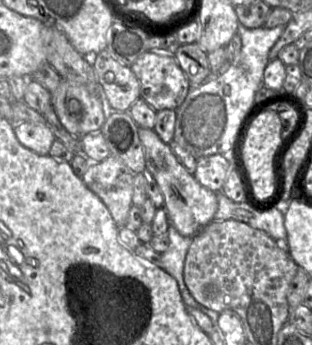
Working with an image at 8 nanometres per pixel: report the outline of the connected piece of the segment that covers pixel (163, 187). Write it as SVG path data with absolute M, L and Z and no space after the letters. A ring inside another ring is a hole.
M139 127L138 135L144 148L146 171L153 176L164 196L163 208L169 223L182 236L193 237L214 220L218 208L217 193L202 186L153 129Z

